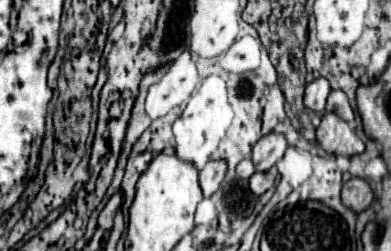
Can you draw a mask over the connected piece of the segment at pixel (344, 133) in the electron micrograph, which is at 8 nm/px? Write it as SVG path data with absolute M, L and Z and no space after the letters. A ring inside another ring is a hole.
M325 112L321 124L317 128L317 140L325 152L337 156L355 156L365 150L365 144L357 138L357 134L333 112Z

